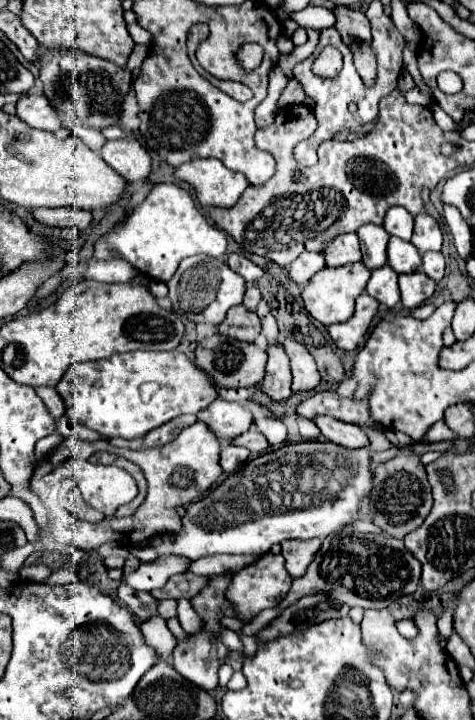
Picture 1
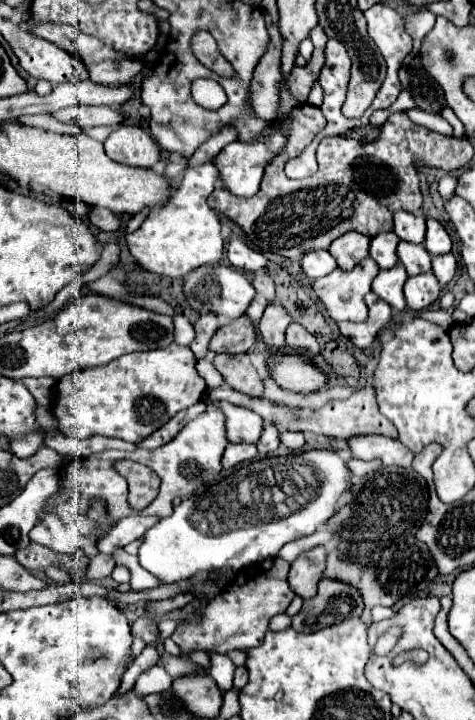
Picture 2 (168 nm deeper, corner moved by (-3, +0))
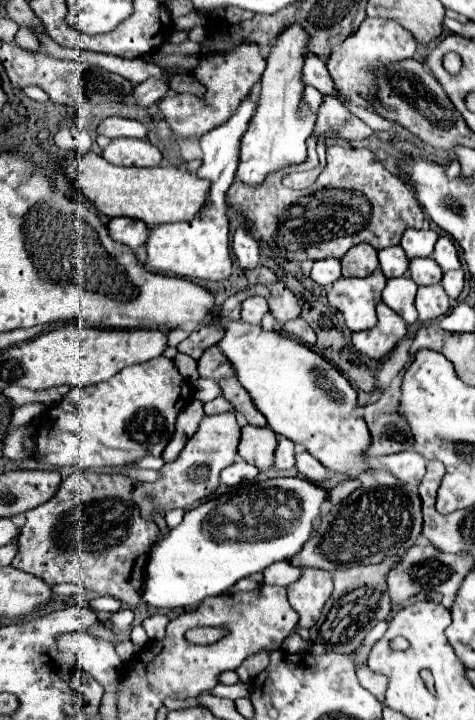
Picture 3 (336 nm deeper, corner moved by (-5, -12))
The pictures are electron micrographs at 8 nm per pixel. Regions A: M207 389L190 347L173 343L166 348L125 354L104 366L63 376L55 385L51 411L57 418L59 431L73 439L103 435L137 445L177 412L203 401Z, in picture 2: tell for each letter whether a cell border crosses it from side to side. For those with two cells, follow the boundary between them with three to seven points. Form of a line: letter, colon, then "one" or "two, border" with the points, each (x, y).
A: one

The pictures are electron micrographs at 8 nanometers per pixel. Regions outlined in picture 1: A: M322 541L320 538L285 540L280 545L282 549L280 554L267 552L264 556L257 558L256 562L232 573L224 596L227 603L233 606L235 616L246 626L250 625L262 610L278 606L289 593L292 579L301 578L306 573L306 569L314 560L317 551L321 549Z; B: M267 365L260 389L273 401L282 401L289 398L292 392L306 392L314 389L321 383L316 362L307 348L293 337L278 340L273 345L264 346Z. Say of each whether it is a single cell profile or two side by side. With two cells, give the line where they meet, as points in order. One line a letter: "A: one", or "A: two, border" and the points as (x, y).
A: two, border (280, 554), (283, 556), (286, 572), (292, 578)
B: two, border (282, 340), (281, 343), (289, 359), (292, 391)

